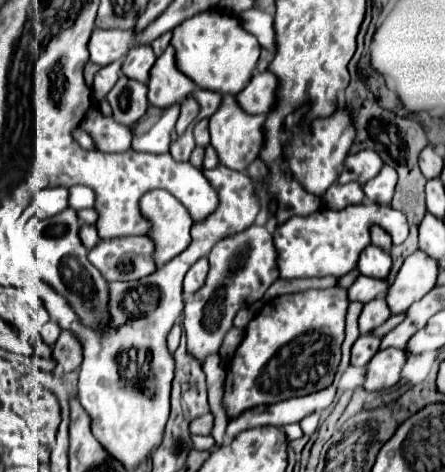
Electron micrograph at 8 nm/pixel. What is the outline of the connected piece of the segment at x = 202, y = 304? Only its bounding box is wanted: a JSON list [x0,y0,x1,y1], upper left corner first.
[183,226,279,364]

